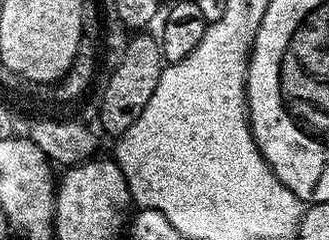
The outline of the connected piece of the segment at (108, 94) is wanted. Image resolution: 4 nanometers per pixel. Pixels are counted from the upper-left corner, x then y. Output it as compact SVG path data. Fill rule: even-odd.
M143 31L132 36L125 47L121 63L106 74L108 77L107 82L103 85L103 102L99 105L99 121L103 124L104 131L112 133L112 135L124 133L129 127L133 127L137 115L141 115L141 111L145 111L145 103L149 103L149 99L153 99L153 91L157 91L157 83L163 74L165 62L163 52L159 50L158 40L154 36L150 37L149 34L150 32Z

